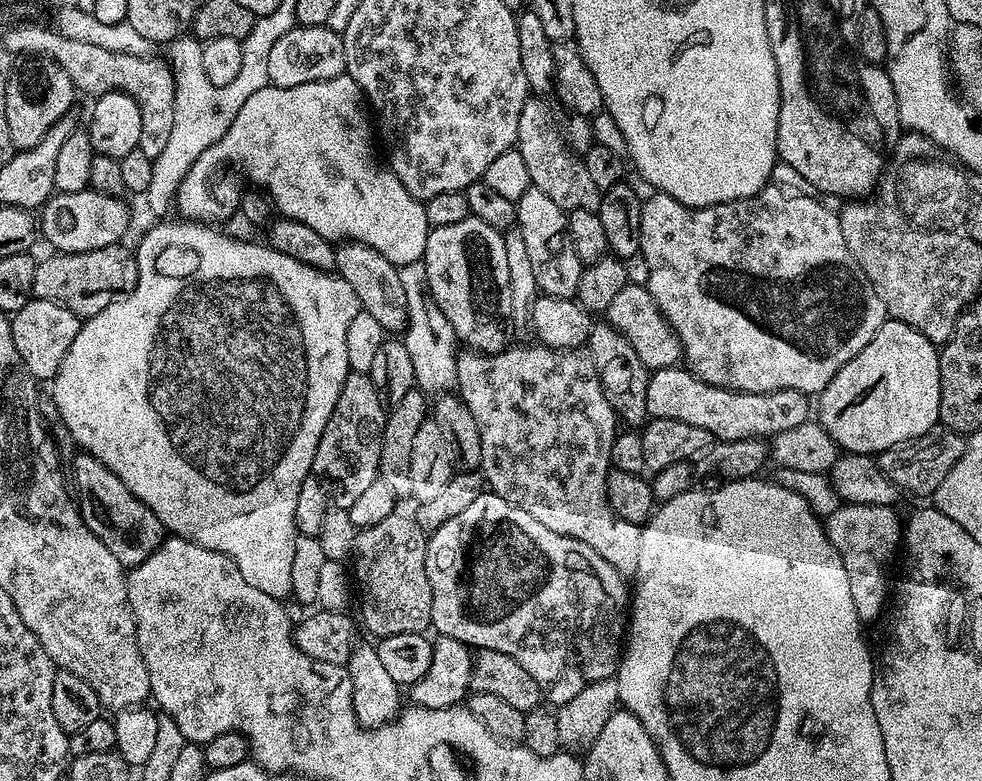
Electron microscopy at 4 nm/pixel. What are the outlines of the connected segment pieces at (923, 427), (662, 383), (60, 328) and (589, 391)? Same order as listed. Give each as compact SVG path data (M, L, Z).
M885 319L882 327L874 334L874 338L870 338L870 342L866 342L866 346L862 346L862 350L854 354L854 358L850 358L850 362L846 362L846 366L842 366L838 374L834 374L834 378L825 386L823 392L819 393L818 400L820 400L818 423L826 430L826 434L830 434L837 449L844 451L845 448L846 451L852 452L851 454L877 454L876 452L884 451L887 453L889 450L899 448L901 444L907 444L910 440L917 440L919 436L940 424L940 354L937 345L930 343L921 332L914 330L906 322Z
M684 366L658 368L649 375L646 390L646 412L652 418L674 418L710 430L716 440L738 438L771 438L782 430L802 426L810 419L809 397L803 392L787 388L777 392L731 392L697 378Z
M35 298L29 301L10 316L14 346L35 381L51 382L56 379L62 358L66 358L66 350L70 350L70 342L74 342L82 320L62 303Z
M539 342L531 343L521 348L509 347L507 352L485 354L464 350L457 355L455 387L460 399L470 406L470 414L478 422L478 434L482 434L483 479L491 491L538 518L546 530L586 542L594 554L602 554L621 576L635 577L642 547L641 525L618 518L606 494L612 447L618 435L617 409L610 406L602 390L587 347L548 348Z

